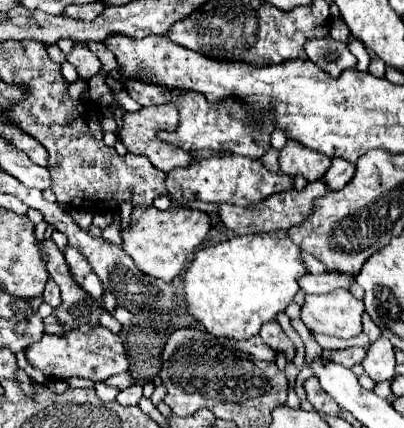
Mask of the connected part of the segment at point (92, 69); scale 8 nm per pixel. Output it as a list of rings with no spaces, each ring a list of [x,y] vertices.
[[[74,42],[74,50],[66,56],[66,60],[70,64],[76,66],[80,78],[90,78],[100,70],[100,60],[82,44],[82,42]]]

